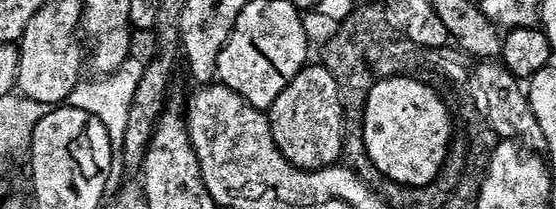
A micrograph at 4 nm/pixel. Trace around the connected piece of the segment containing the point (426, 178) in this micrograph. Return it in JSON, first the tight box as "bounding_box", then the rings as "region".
{"bounding_box":[363,76,450,188],"region":[[[397,76],[380,79],[368,92],[366,106],[363,108],[363,142],[368,156],[385,178],[411,188],[429,187],[442,165],[446,163],[446,151],[450,148],[450,114],[437,92],[412,76]]]}

